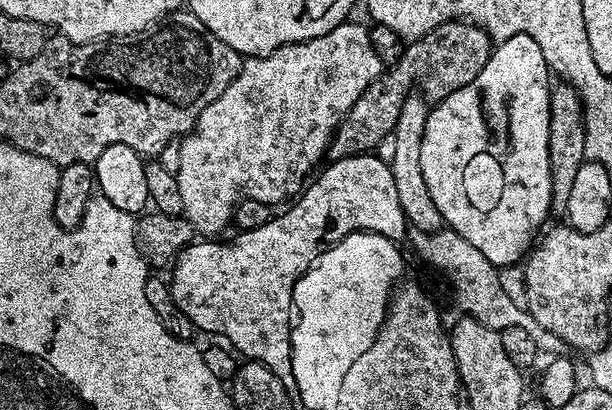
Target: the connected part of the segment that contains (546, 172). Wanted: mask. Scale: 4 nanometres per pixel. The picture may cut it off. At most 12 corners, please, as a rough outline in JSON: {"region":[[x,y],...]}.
{"region":[[529,35],[428,112],[441,220],[498,269],[549,222],[550,72]]}

